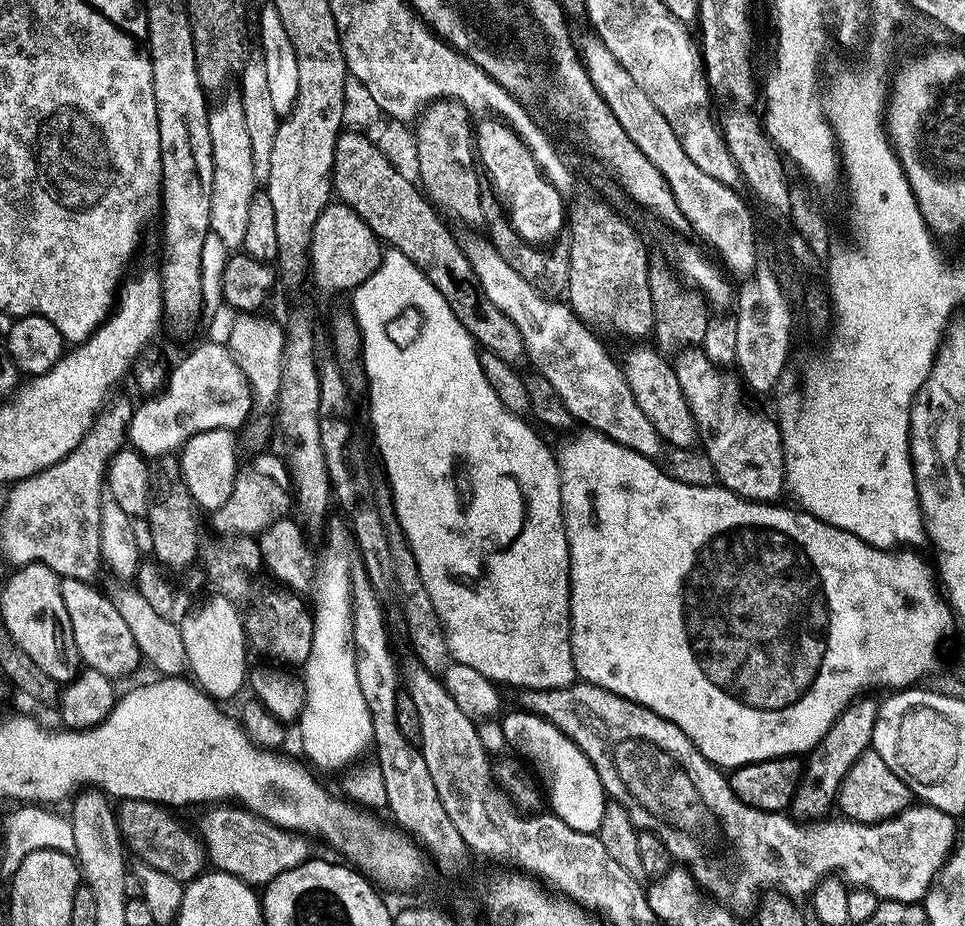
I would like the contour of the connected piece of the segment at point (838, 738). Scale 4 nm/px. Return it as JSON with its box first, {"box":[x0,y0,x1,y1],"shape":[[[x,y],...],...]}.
{"box":[791,698,879,822],"shape":[[[861,698],[847,708],[822,738],[820,745],[813,748],[807,757],[808,764],[806,760],[791,806],[791,811],[801,821],[814,822],[820,812],[828,816],[837,807],[838,793],[842,782],[846,780],[846,774],[850,772],[850,766],[854,766],[854,762],[858,762],[858,758],[871,749],[879,703],[868,699],[872,698]]]}

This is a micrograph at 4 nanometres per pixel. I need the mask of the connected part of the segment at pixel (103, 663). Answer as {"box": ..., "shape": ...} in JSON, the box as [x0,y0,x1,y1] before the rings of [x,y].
{"box":[60,580,142,682],"shape":[[[64,580],[60,589],[66,598],[66,608],[70,610],[70,622],[74,622],[74,642],[78,642],[83,663],[106,674],[114,682],[120,682],[123,676],[138,671],[142,665],[139,646],[112,599],[103,596],[96,586],[77,580]]]}

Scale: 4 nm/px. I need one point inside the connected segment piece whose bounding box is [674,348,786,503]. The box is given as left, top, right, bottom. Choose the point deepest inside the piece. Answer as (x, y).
(742, 444)

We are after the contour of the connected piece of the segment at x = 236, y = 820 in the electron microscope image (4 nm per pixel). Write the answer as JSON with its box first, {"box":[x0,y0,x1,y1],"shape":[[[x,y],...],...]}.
{"box":[198,806,312,886],"shape":[[[216,806],[200,820],[198,835],[211,867],[253,886],[267,886],[282,874],[308,863],[312,848],[303,835],[288,832],[239,806]]]}

